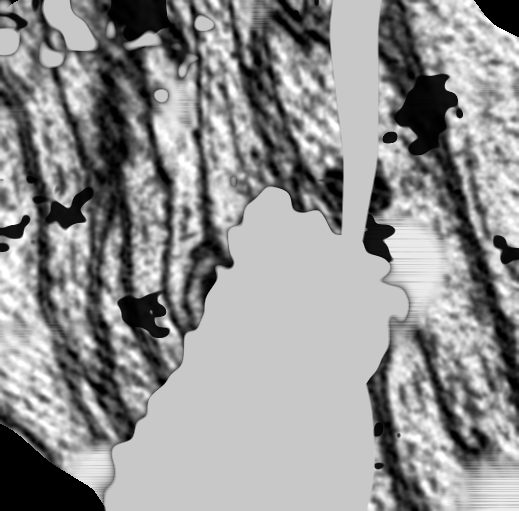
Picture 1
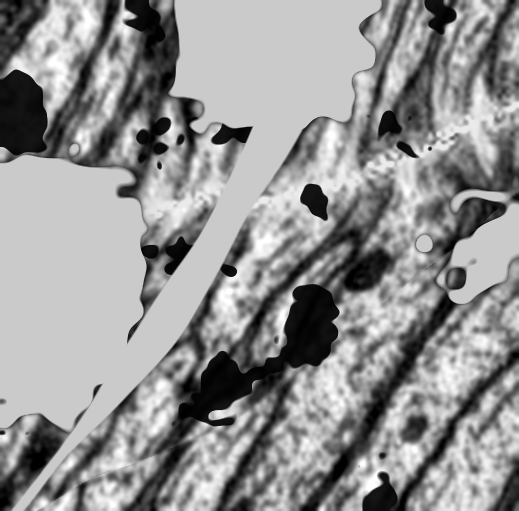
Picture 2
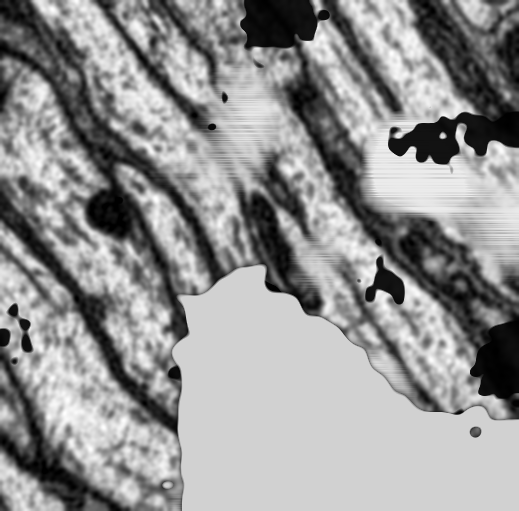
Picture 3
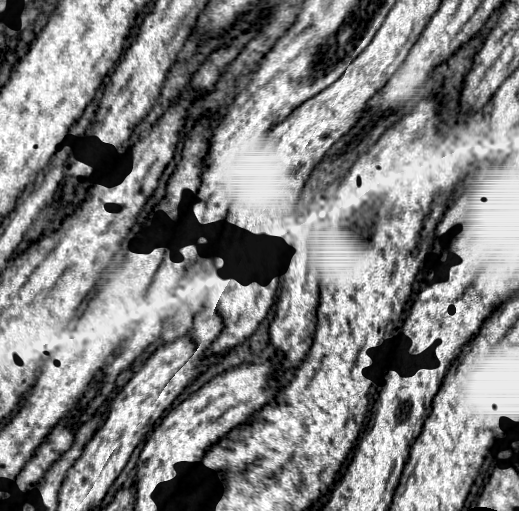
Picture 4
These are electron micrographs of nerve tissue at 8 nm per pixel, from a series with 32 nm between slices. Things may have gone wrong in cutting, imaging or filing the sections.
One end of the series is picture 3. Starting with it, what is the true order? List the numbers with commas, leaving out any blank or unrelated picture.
3, 1, 2, 4

